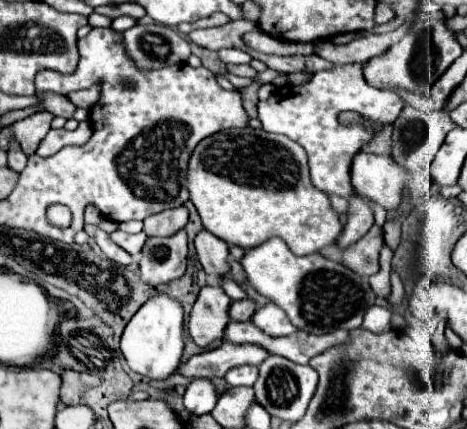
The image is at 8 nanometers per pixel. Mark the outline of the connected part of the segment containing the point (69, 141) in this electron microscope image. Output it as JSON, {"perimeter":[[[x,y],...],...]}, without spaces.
{"perimeter":[[[81,122],[74,131],[49,130],[49,134],[43,138],[43,142],[37,146],[37,152],[41,156],[51,156],[59,152],[65,146],[81,146],[91,138],[92,130],[89,123]]]}

